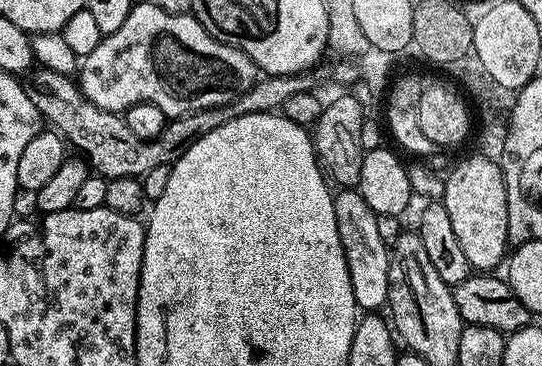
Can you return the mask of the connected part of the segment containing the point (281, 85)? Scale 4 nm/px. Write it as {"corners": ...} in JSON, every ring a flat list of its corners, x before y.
{"corners":[[43,66,31,69,25,79,26,95,32,104,36,104,36,112,40,112,43,123,49,124,62,135,71,147,74,146,79,155,84,156,89,169,95,175,107,180,113,178,141,179,151,172,152,168,161,165,173,166,176,159,184,156,200,136,208,136,212,128,220,128,220,124,228,124,228,120,236,120,249,114,269,114,277,111,278,106,285,104,289,98,302,94,314,86,313,73,304,74,272,74,259,77,258,81,240,96,236,96,228,104,216,108,204,108,200,112,186,114,182,118,171,118,166,123,164,132,152,140,140,140,128,129,125,117,121,113,104,108,96,108,82,95,81,87,69,74,61,74]]}

